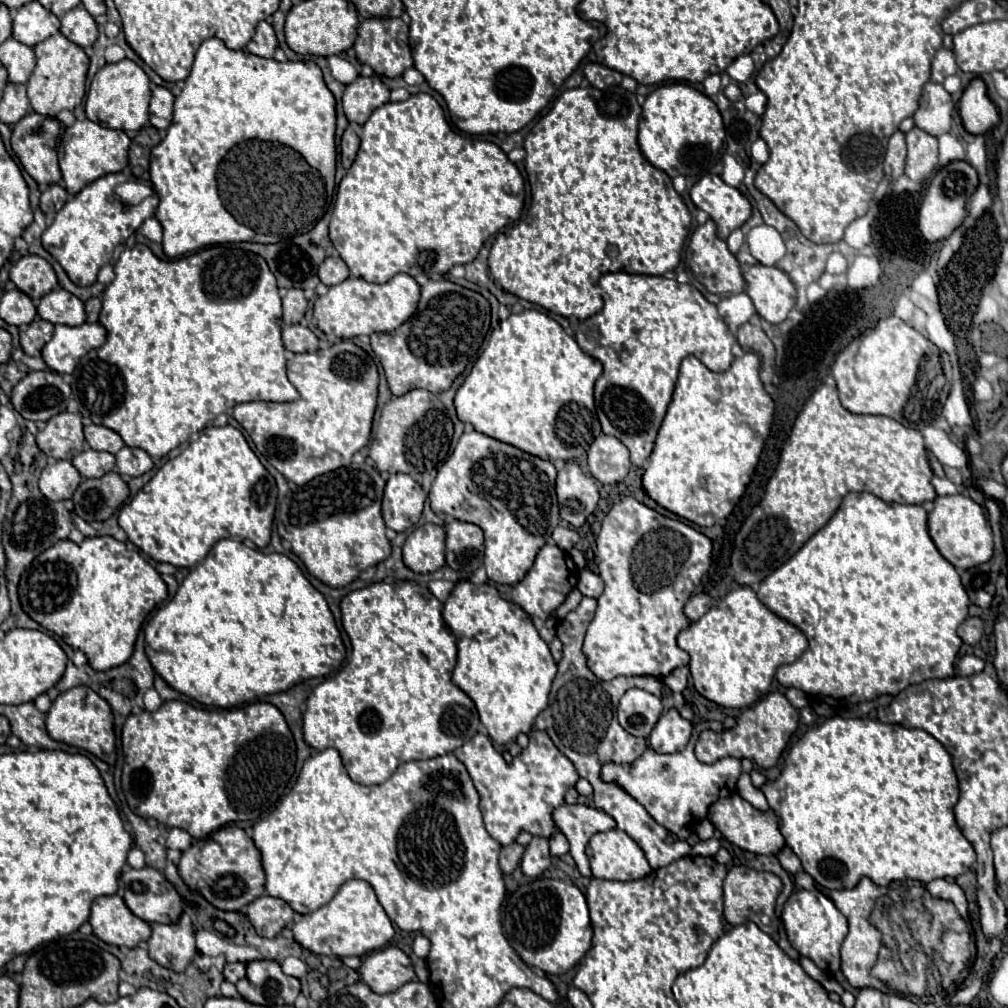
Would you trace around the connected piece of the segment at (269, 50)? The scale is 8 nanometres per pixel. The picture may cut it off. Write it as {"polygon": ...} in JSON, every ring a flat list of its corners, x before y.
{"polygon":[[260,21,260,23,256,25,254,37,252,37,250,43,246,45,248,53,258,55,258,57,268,57,268,59,270,59,270,57,274,55,276,47,278,47,278,41,276,41,276,35,274,35,272,25,266,23,266,21]]}

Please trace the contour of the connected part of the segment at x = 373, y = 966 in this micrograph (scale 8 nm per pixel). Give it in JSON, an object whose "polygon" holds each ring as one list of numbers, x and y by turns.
{"polygon":[[398,947,368,953,362,959,358,973,360,981,366,983,374,993,392,993,414,979,412,961]]}

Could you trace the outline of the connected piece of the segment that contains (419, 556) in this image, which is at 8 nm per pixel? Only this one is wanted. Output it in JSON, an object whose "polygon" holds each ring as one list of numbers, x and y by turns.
{"polygon":[[432,523,414,529,402,547,404,565,422,575,438,571,444,565,444,537,444,529]]}

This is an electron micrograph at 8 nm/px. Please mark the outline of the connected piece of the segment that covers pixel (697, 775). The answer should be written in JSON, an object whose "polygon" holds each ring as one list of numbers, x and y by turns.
{"polygon":[[698,723,694,727,692,739,686,745,684,751,674,753,674,755,660,755,652,749,646,749,644,755,640,755,634,763,630,765,614,765,608,763,602,767,602,779,614,781,620,787,624,787,646,811,648,815,668,829,670,833,678,833,682,827,690,827,694,821,700,821,706,817,708,807,718,799,718,797,728,797,736,791,736,781,742,773,742,765,734,757,720,759,718,763,704,765,694,757,694,743,704,729,718,729,722,731,720,723]]}

